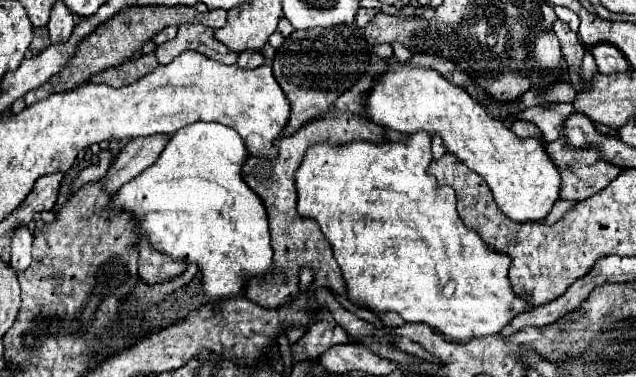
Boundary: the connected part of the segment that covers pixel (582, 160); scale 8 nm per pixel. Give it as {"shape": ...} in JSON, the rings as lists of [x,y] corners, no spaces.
{"shape":[[[557,139],[553,143],[545,143],[545,151],[549,159],[555,163],[559,175],[561,175],[561,193],[559,199],[573,199],[583,201],[587,195],[599,193],[609,181],[613,181],[619,175],[619,167],[607,163],[593,147],[591,149],[573,149],[563,143],[563,139]]]}

